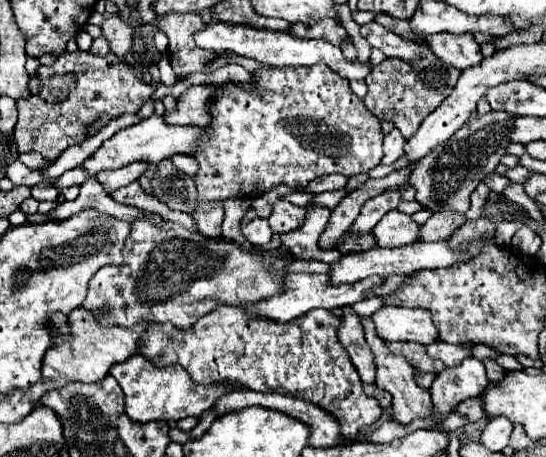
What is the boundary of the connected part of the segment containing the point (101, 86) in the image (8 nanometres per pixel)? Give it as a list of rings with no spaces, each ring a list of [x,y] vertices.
[[[76,51],[58,57],[52,65],[40,65],[28,83],[28,91],[28,97],[16,101],[16,143],[22,153],[34,149],[48,159],[56,159],[66,147],[82,143],[108,125],[112,117],[138,113],[142,103],[156,91],[156,85],[142,83],[134,69],[124,65],[114,53],[98,57],[88,51]]]

